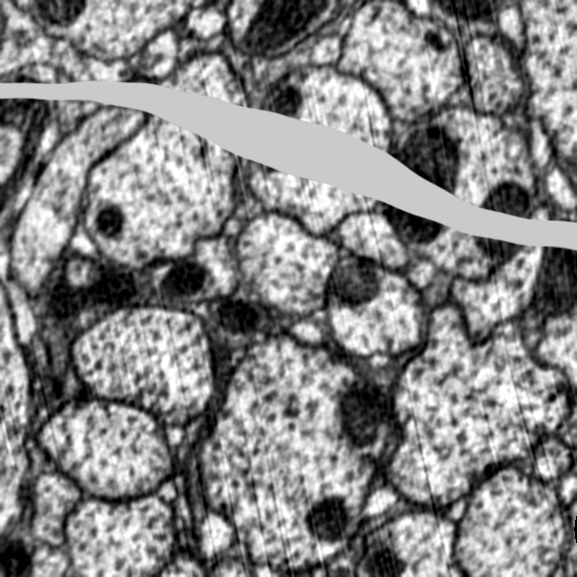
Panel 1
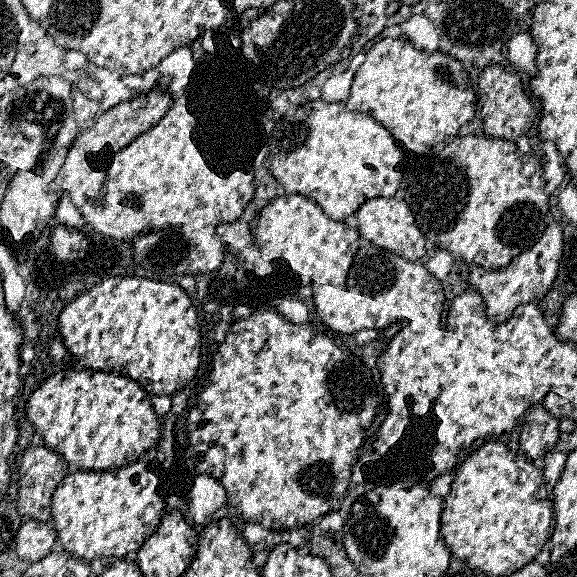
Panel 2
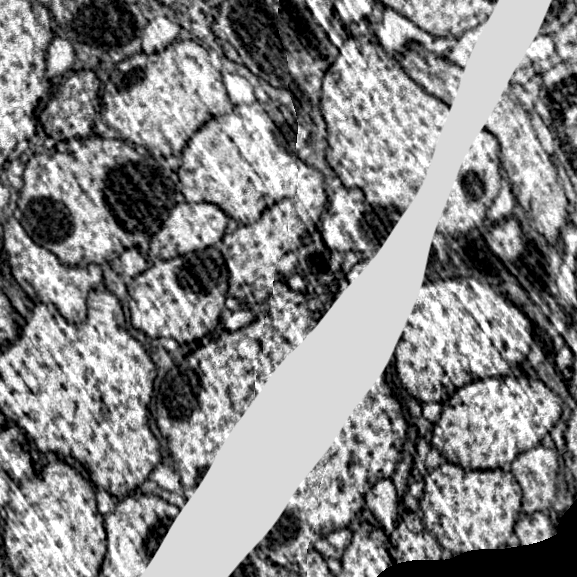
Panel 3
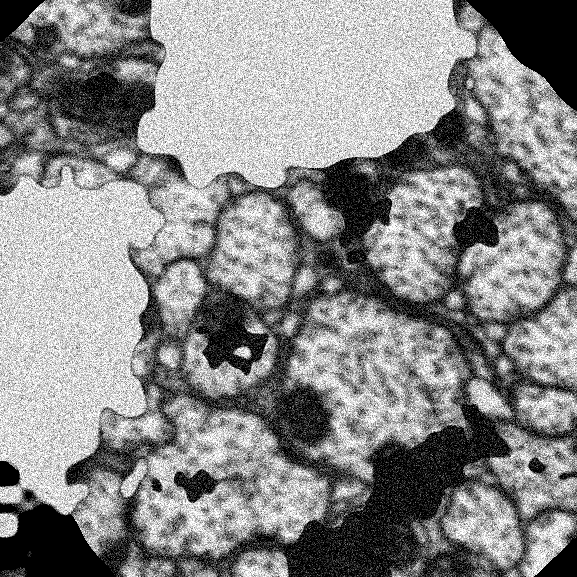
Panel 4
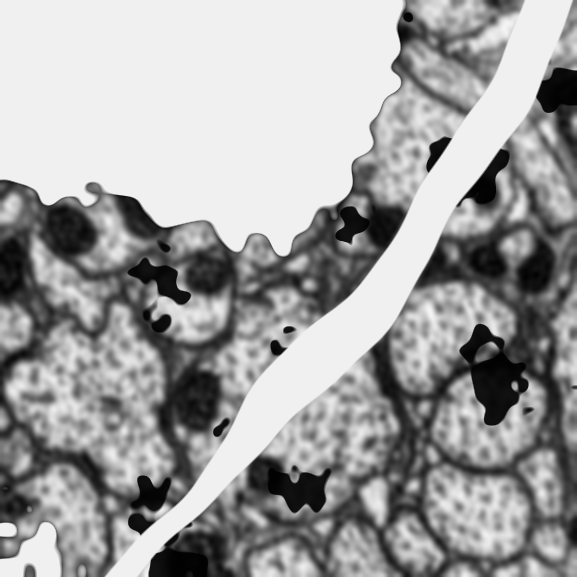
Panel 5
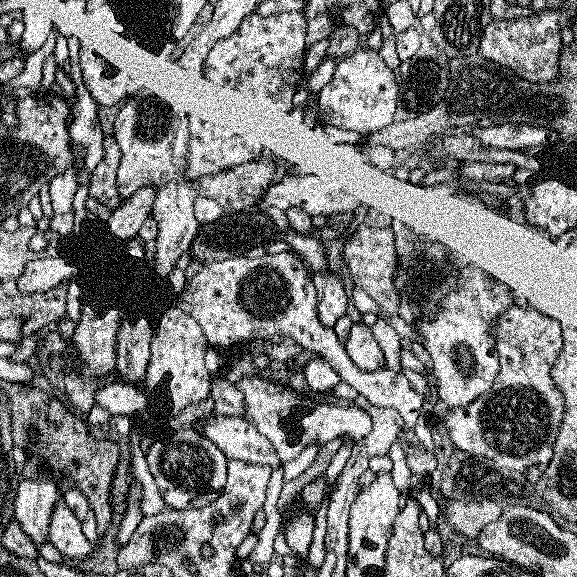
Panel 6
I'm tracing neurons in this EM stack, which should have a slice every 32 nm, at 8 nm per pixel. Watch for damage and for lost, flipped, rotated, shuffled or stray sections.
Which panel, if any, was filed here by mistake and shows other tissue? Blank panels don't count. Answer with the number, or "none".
6

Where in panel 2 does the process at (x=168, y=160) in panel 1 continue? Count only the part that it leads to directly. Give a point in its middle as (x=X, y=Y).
(x=170, y=187)

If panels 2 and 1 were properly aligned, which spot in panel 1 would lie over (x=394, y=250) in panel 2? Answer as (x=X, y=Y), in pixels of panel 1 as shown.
(x=373, y=259)

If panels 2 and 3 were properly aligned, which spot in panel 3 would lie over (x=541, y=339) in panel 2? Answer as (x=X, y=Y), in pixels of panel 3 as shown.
(x=33, y=340)

